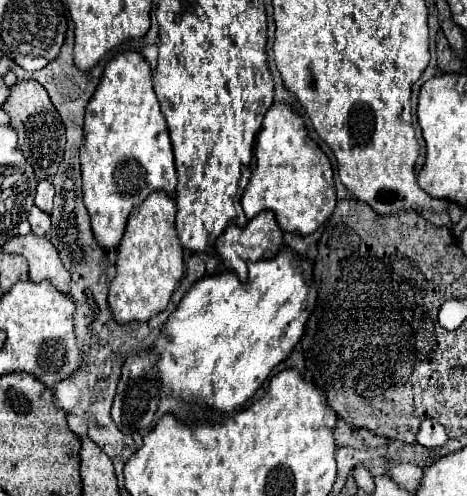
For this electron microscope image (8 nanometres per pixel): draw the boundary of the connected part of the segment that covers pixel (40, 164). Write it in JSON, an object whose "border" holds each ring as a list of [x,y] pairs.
{"border":[[[19,80],[9,88],[9,96],[3,104],[3,110],[11,118],[11,126],[19,134],[19,148],[23,150],[25,158],[31,162],[37,180],[49,180],[55,176],[59,162],[63,160],[65,150],[65,126],[55,110],[55,106],[49,100],[49,94],[43,86],[39,86],[35,80]]]}

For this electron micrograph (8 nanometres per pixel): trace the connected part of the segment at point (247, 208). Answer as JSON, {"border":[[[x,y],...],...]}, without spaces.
{"border":[[[273,104],[257,136],[253,176],[241,198],[243,212],[251,220],[259,212],[271,210],[283,232],[307,236],[331,218],[335,204],[335,178],[329,158],[309,138],[301,116],[285,104]]]}

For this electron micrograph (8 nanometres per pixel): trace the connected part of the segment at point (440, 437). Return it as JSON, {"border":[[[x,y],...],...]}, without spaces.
{"border":[[[425,420],[421,424],[419,434],[417,434],[417,444],[425,448],[439,448],[439,446],[445,446],[445,442],[447,442],[447,436],[445,436],[443,426],[439,426],[433,420]]]}

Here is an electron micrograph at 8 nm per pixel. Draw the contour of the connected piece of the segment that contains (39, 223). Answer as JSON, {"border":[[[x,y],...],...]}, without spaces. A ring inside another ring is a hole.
{"border":[[[33,206],[29,212],[29,224],[31,224],[31,232],[35,236],[45,236],[45,232],[49,230],[49,214],[41,212],[37,206]]]}

